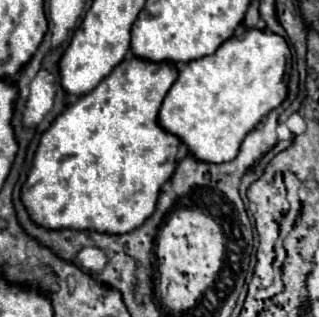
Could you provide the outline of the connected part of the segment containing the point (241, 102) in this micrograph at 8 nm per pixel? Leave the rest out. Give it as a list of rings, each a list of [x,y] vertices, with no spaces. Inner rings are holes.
[[[244,30],[228,38],[212,56],[180,66],[178,78],[160,108],[160,126],[182,138],[194,158],[230,162],[244,136],[288,96],[292,52],[286,40],[268,30]]]

